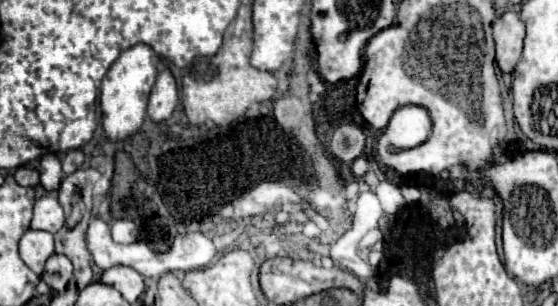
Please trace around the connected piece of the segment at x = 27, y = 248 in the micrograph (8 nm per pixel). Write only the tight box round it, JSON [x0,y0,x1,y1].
[20,230,54,276]

